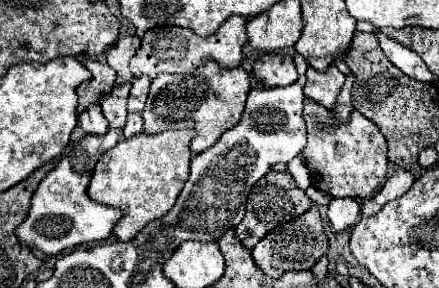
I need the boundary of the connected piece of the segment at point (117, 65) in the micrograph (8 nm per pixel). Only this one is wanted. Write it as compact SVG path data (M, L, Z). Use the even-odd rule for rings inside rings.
M124 36L106 52L106 62L118 72L116 84L122 86L122 84L132 80L132 72L128 68L128 62L138 52L138 48L140 48L138 36Z

